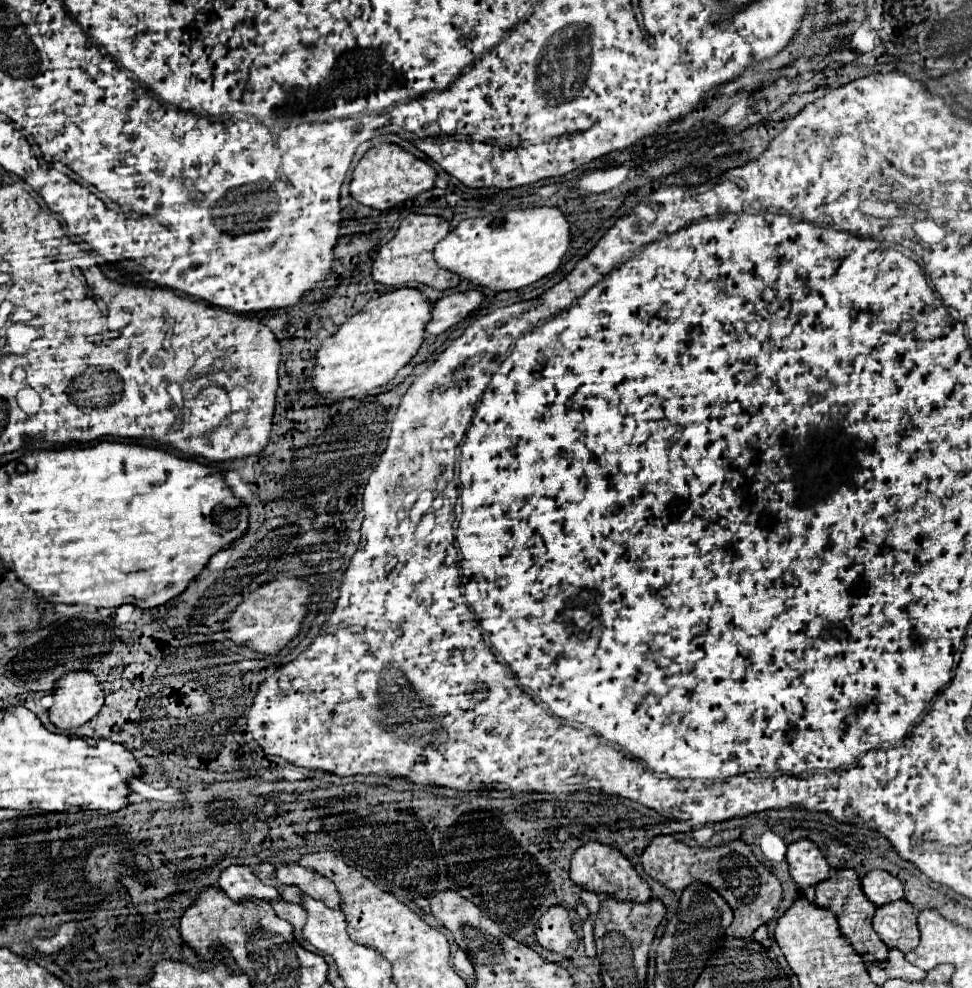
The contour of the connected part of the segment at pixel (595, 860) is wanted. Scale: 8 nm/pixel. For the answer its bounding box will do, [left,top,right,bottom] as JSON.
[570,842,652,904]

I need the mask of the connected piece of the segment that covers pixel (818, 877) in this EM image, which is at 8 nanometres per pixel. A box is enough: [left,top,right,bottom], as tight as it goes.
[786,840,830,902]

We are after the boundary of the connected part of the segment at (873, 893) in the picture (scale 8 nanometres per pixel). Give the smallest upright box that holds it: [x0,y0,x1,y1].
[862,870,904,908]

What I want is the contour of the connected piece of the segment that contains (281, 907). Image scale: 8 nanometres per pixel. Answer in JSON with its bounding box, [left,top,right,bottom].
[272,900,310,948]

